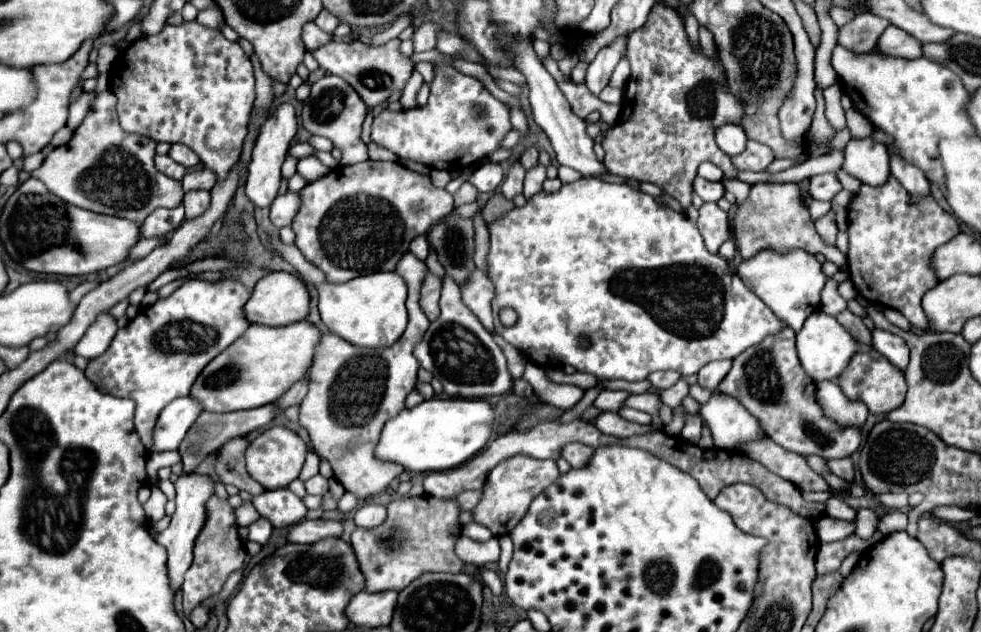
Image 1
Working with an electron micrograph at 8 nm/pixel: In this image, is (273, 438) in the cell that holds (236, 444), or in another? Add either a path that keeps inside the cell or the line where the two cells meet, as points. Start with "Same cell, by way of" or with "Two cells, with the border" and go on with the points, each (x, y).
Two cells, with the border (248, 443), (244, 455), (247, 472), (263, 488), (266, 488), (266, 491)

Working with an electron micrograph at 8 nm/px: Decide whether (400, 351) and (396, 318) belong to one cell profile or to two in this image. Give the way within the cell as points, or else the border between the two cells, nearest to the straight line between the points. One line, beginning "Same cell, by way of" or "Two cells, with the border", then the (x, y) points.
Two cells, with the border (344, 340), (354, 347), (387, 349), (403, 335), (408, 324), (408, 310), (406, 307), (408, 288), (405, 281), (402, 281), (401, 276), (393, 271)

